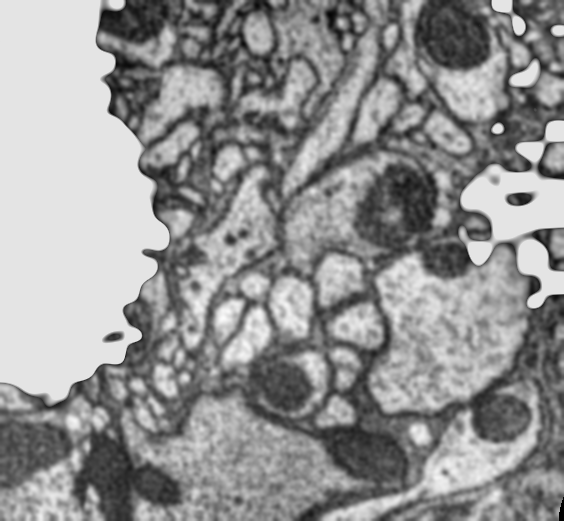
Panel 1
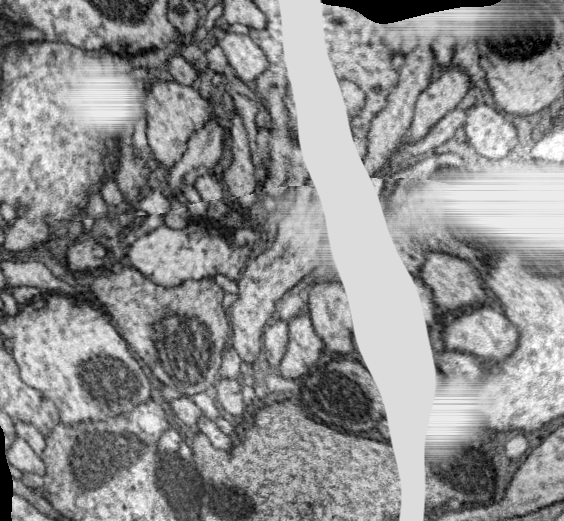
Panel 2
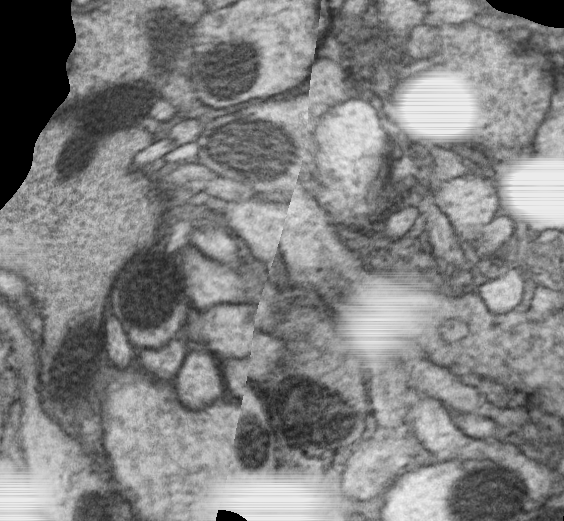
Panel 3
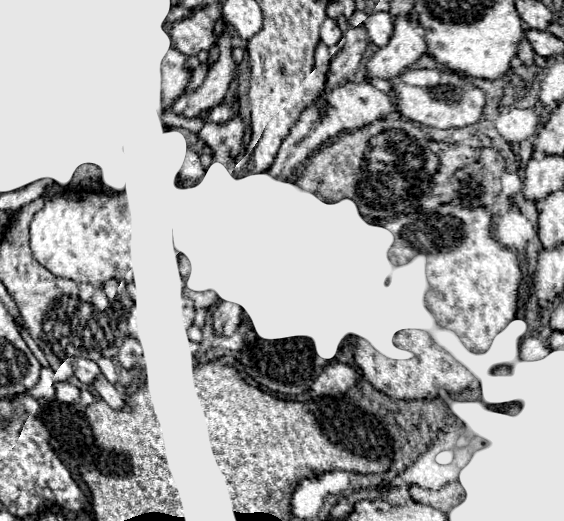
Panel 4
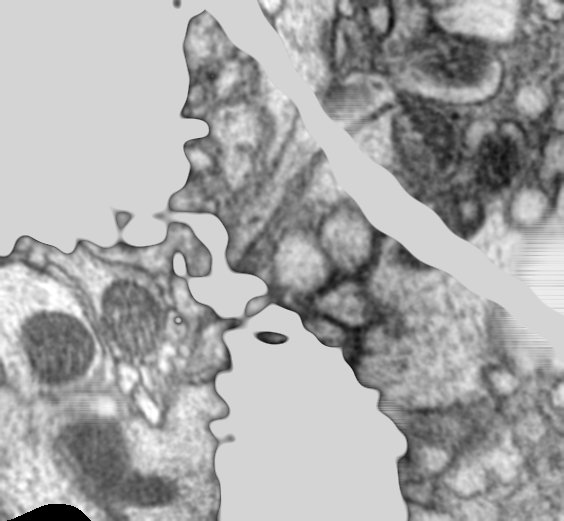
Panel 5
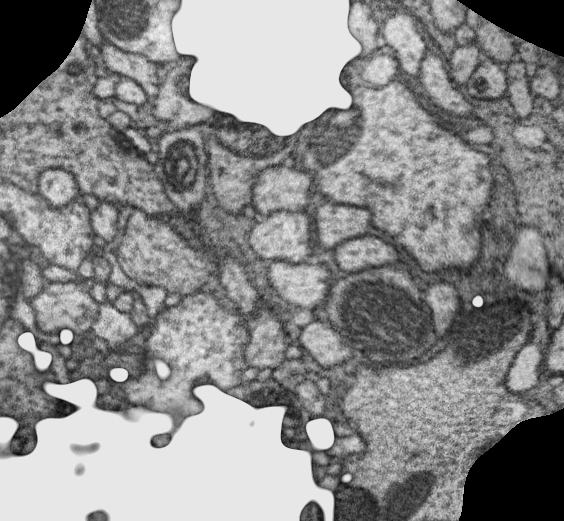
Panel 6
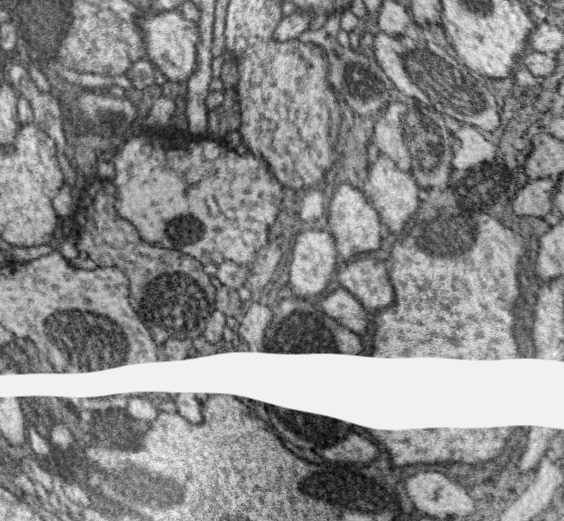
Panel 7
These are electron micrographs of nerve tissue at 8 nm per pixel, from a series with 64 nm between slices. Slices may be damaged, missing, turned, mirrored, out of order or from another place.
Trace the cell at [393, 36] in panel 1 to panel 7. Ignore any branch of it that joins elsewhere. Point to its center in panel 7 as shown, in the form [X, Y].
[392, 21]

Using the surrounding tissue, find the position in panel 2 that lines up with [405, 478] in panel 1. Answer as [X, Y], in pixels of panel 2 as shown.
[500, 490]

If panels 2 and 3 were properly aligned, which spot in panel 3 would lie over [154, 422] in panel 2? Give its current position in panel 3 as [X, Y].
[180, 100]

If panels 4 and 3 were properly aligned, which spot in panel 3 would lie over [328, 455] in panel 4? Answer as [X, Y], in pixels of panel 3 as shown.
[57, 315]

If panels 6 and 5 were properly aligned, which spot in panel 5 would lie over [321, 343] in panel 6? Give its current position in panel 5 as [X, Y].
[209, 344]

